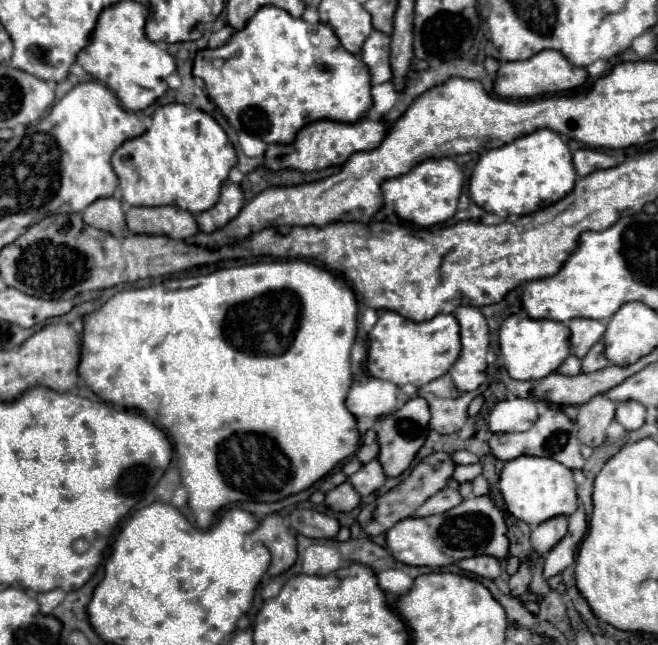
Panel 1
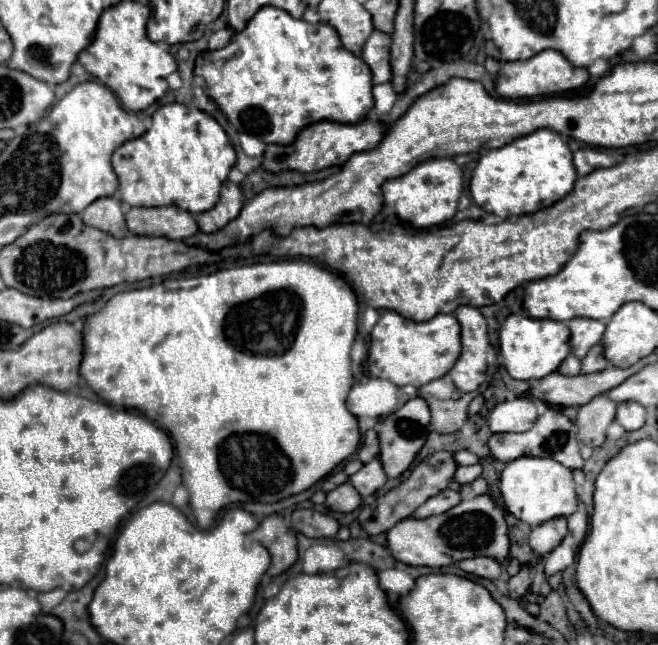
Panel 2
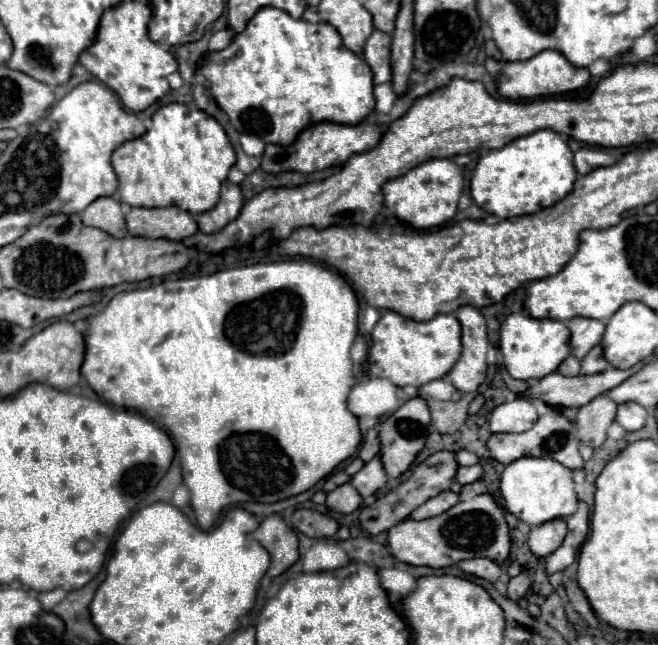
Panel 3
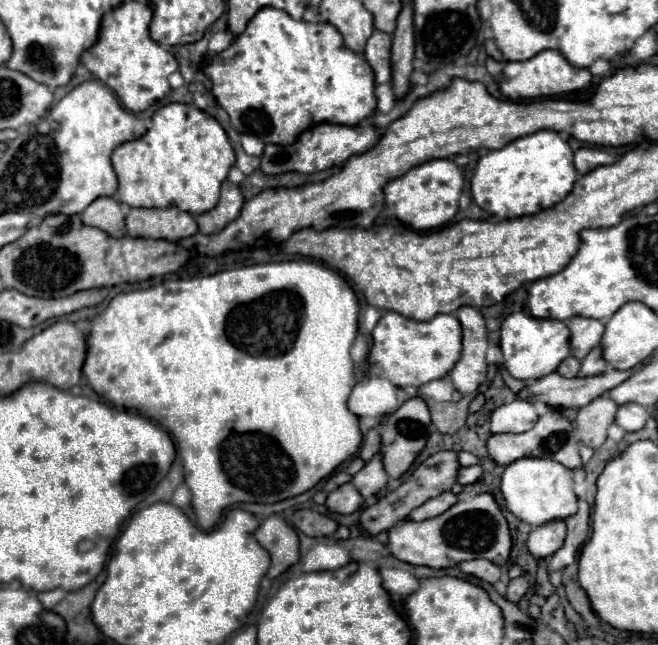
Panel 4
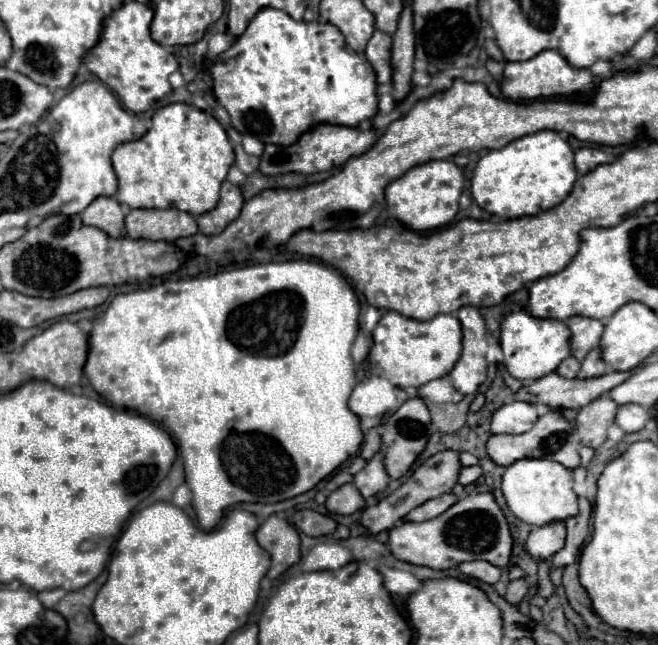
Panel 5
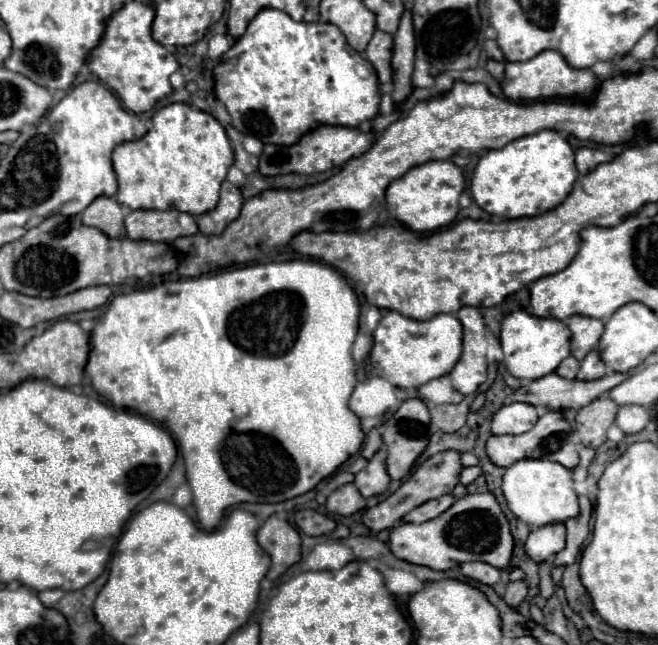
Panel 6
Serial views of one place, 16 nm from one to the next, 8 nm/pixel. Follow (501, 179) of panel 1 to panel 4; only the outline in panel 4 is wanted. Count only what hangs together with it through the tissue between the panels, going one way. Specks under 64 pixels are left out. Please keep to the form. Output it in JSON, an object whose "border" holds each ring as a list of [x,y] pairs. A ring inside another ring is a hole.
{"border":[[[554,130],[522,136],[500,150],[490,150],[478,160],[470,182],[472,198],[482,210],[500,218],[536,214],[558,204],[572,190],[578,176],[572,156],[568,142]]]}

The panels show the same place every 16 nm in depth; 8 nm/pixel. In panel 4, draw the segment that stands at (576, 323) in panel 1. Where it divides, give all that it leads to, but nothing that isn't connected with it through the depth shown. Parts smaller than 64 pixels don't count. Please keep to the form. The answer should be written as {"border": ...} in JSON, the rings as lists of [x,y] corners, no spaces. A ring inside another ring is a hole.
{"border":[[[574,316],[566,322],[566,326],[572,332],[570,346],[572,346],[572,354],[578,360],[582,360],[594,346],[598,346],[602,340],[602,334],[604,334],[604,322],[592,320],[592,318]]]}

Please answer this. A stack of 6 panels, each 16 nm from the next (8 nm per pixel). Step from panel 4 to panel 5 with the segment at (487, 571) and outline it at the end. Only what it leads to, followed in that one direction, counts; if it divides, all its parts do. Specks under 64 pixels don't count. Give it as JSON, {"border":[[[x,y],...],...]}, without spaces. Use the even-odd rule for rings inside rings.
{"border":[[[472,560],[472,562],[464,562],[460,564],[462,574],[478,578],[482,582],[488,584],[496,584],[500,580],[500,568],[496,568],[494,564],[488,564],[486,560]]]}

